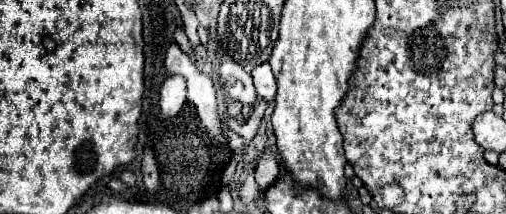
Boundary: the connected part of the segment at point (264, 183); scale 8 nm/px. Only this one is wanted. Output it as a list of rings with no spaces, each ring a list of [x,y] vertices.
[[[263,152],[255,166],[255,180],[257,180],[259,192],[265,192],[275,182],[277,174],[279,174],[279,162],[275,160],[273,154]]]

